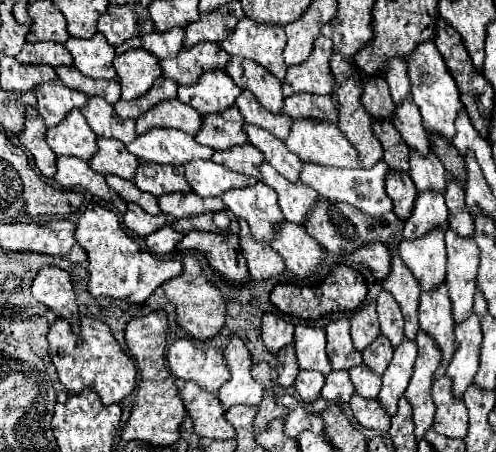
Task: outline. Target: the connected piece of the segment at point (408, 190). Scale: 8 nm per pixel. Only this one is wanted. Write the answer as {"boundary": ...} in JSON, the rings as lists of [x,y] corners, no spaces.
{"boundary":[[[388,170],[386,192],[394,202],[394,214],[398,214],[400,220],[406,220],[410,216],[410,210],[414,206],[414,198],[418,194],[412,178],[406,172]]]}

